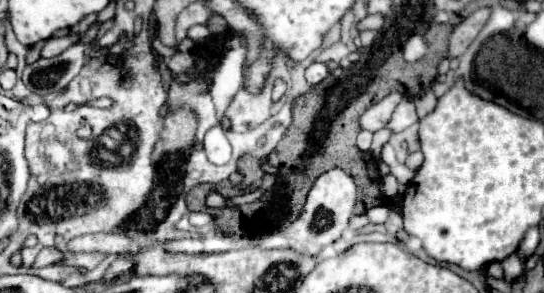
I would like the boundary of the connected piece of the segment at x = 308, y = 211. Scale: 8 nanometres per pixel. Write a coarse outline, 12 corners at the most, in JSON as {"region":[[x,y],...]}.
{"region":[[331,169],[315,181],[287,247],[317,257],[353,217],[355,183]]}

